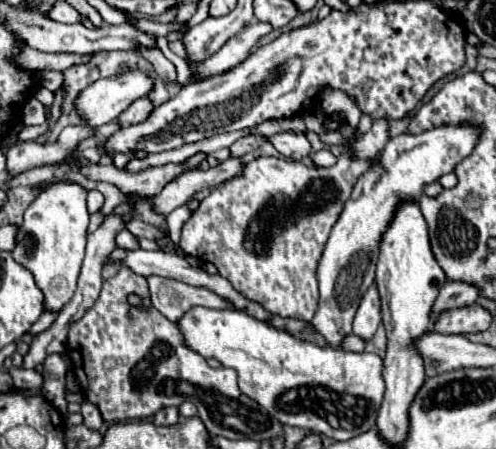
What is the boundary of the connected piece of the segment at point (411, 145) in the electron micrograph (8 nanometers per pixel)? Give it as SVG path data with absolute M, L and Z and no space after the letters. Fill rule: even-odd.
M468 124L460 128L440 126L424 134L398 134L390 138L388 146L380 154L380 170L366 170L356 182L350 200L344 204L344 210L332 228L332 234L324 246L316 268L316 280L320 288L318 310L312 318L312 326L332 342L332 348L338 348L336 342L344 334L352 332L352 318L360 306L364 290L374 282L376 254L380 234L396 210L400 198L420 198L422 186L434 182L438 176L454 172L454 164L460 158L466 158L476 146L478 130Z

